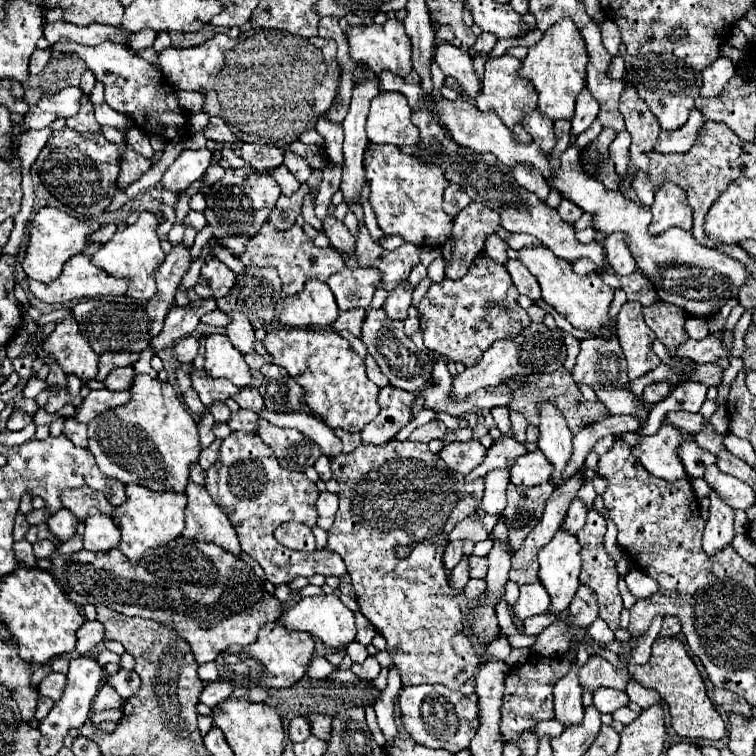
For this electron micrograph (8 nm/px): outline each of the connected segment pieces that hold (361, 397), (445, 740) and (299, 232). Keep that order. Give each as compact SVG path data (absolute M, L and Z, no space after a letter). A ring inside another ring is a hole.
M278 328L266 336L264 346L274 358L274 364L286 368L286 372L304 388L304 402L330 428L344 428L354 432L362 430L372 418L376 418L378 386L368 380L364 360L338 332L322 328Z
M410 686L402 688L398 694L398 704L402 712L402 720L410 736L428 748L446 748L450 752L458 752L468 748L470 740L478 728L478 708L476 694L464 696L460 692L448 690L446 686Z
M270 220L262 224L260 232L254 234L246 242L246 250L242 256L236 256L244 266L268 266L274 268L282 280L282 292L286 296L294 296L302 292L304 284L308 280L320 280L326 282L332 274L343 270L345 266L344 259L334 248L316 248L312 240L304 234L304 230L296 224L292 224L288 230L276 230Z

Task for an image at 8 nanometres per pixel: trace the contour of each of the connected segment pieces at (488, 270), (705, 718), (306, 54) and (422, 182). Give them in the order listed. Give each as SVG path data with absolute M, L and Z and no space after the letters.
M480 256L470 266L468 274L460 280L444 278L440 284L432 284L420 302L420 314L424 320L424 346L444 358L454 358L464 362L464 366L474 366L486 348L494 340L510 340L530 324L528 312L516 304L518 290L512 284L508 270Z
M658 638L652 646L650 660L646 664L628 664L628 672L634 676L634 682L638 682L644 688L654 688L662 696L662 700L668 704L670 724L678 736L692 740L724 738L726 722L722 720L722 716L706 696L702 676L678 638Z
M260 28L250 30L238 38L220 32L200 46L166 48L162 50L162 76L176 90L206 88L204 112L220 116L240 142L272 144L284 148L298 140L298 136L314 128L318 116L330 108L340 84L340 64L336 62L336 42L330 38L300 38L288 32Z
M368 144L364 168L370 184L370 206L384 234L400 234L420 248L440 248L452 232L452 218L442 210L442 192L450 184L442 168L402 154L392 144Z

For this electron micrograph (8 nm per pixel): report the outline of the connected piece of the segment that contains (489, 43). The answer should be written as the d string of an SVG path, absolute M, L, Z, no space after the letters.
M482 32L474 44L474 48L470 52L490 52L494 46L496 46L498 38L494 34L488 34L488 32Z

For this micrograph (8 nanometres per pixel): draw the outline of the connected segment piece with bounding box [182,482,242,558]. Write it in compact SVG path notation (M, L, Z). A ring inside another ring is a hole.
M188 482L186 496L186 528L182 536L194 542L214 542L230 554L242 558L242 548L238 544L234 526L230 524L228 516L218 508L218 504L208 496L206 488Z

